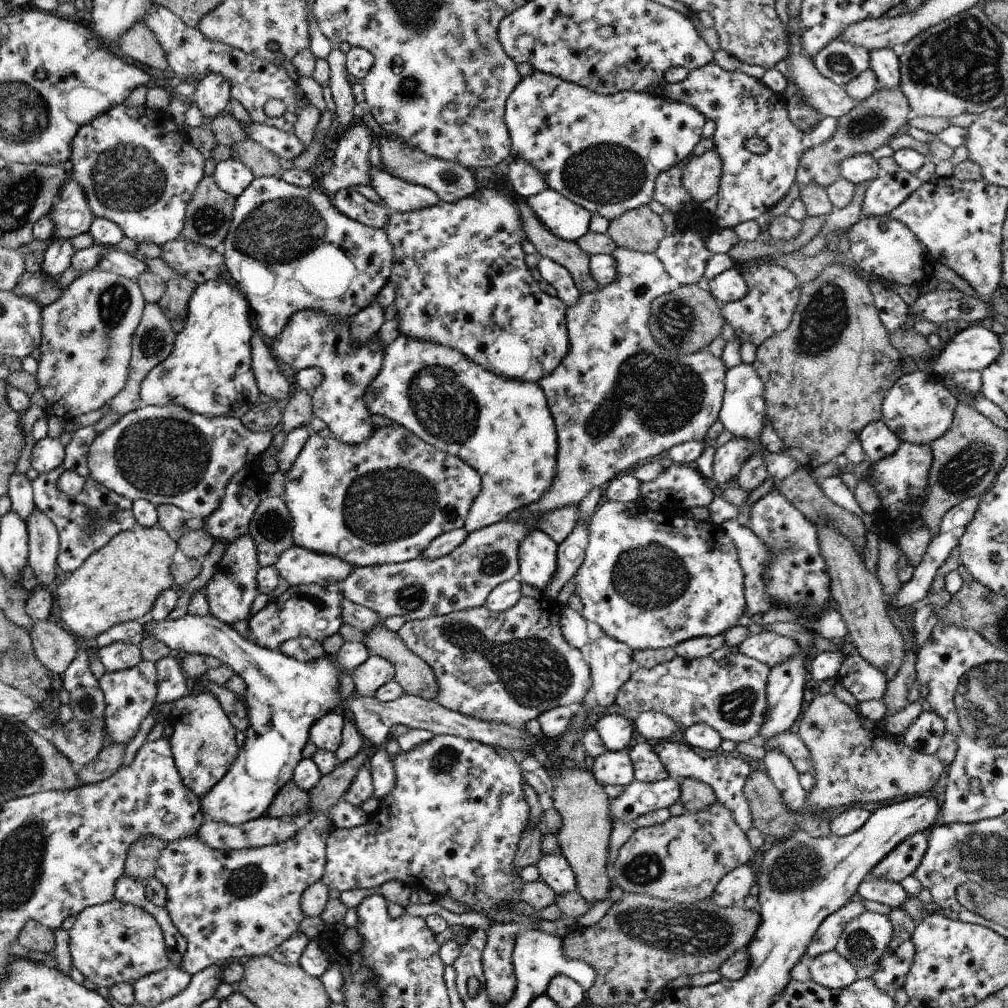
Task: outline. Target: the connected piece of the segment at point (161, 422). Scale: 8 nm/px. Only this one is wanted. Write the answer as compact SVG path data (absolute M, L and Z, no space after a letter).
M174 404L145 405L121 416L111 428L98 434L91 446L89 470L98 483L132 502L145 499L156 506L173 505L204 520L220 507L228 482L240 470L261 460L273 436L272 432L250 431L237 417L200 415Z

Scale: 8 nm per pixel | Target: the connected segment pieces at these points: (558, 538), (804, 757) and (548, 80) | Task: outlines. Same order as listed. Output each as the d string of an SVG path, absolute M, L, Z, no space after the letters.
M578 507L560 508L536 519L537 528L558 546L572 533L579 514Z
M788 730L766 739L762 745L767 751L779 751L785 755L799 774L812 772L813 759L798 734Z
M539 71L521 78L507 99L504 111L512 158L521 157L532 163L545 175L550 189L609 222L630 210L649 206L657 177L692 157L694 146L703 139L707 122L688 103L671 102L648 91L602 95Z

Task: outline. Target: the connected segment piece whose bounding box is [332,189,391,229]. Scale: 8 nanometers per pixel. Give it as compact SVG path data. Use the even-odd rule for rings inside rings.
M355 189L339 191L332 196L332 204L347 218L378 229L386 226L391 213L384 204L370 202Z

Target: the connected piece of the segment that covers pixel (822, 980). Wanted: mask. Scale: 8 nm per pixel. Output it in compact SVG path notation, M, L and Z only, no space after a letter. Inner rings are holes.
M835 951L815 957L809 962L810 979L831 990L843 990L857 980L857 969Z

